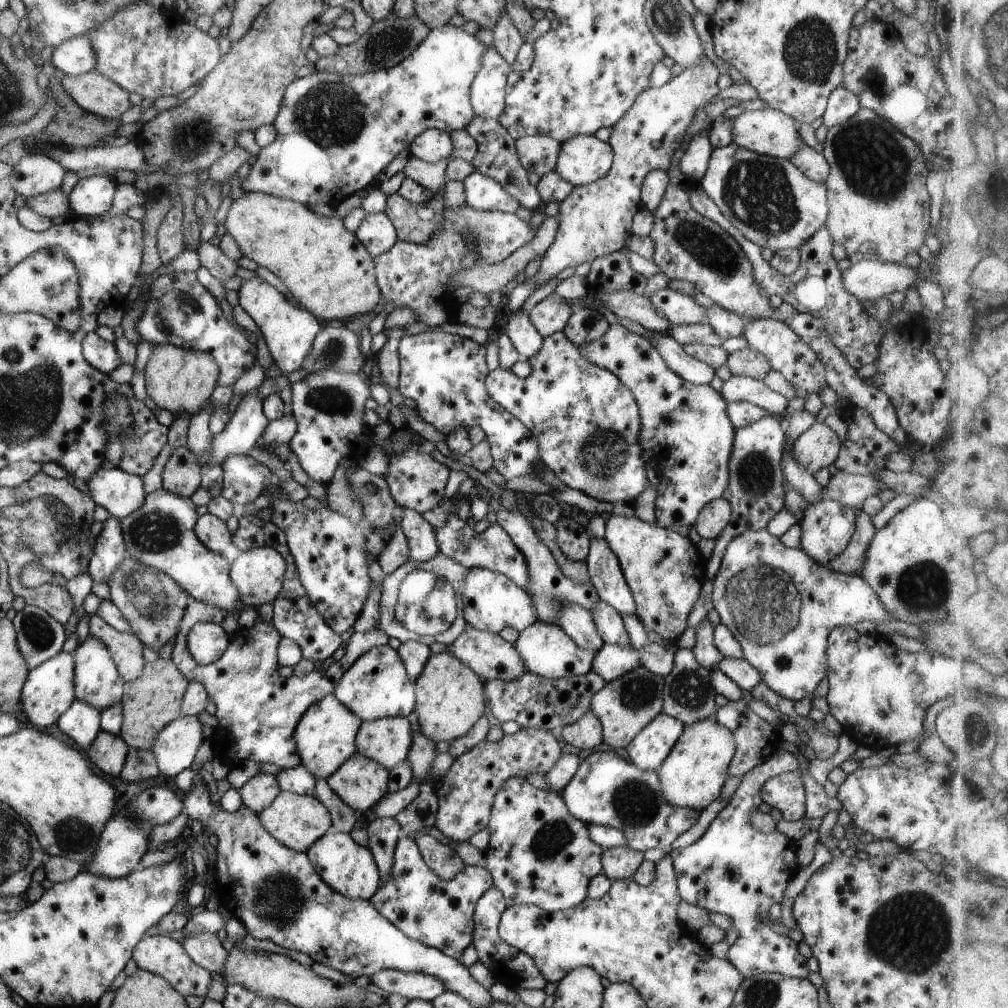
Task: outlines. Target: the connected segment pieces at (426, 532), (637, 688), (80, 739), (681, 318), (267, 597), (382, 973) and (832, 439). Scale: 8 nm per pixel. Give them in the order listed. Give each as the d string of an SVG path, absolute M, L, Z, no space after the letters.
M404 509L399 528L407 539L408 562L422 564L439 554L434 528L424 520L423 514L420 512Z
M642 664L617 680L605 683L591 701L591 712L600 720L604 747L611 750L626 748L642 728L660 715L663 708L663 690L664 677L649 672Z
M77 698L57 723L60 731L74 740L80 748L88 750L102 731L102 713Z
M662 288L648 298L654 310L662 314L671 325L703 324L706 318L706 309L699 306L694 297L682 292Z
M268 546L252 547L243 551L232 564L230 564L229 576L232 584L236 586L238 598L243 607L260 608L264 604L274 602L282 590L282 584L286 573L286 562L274 548Z
M383 969L374 972L371 978L371 988L383 995L400 994L410 1000L432 1001L436 996L446 991L444 982L436 976L422 973L406 973L393 969Z
M815 422L798 440L792 442L792 458L810 474L815 474L834 465L841 447L842 442L834 430L824 422Z

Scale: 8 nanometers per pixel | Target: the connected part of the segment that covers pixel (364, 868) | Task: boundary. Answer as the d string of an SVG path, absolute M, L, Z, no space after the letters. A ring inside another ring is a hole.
M330 830L305 853L320 878L336 893L350 899L370 900L380 887L380 874L368 848L359 846L349 834Z

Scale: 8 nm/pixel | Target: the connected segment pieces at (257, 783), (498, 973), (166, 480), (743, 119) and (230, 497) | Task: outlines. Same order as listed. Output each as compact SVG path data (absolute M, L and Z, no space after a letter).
M264 772L256 774L254 778L248 780L237 791L240 793L240 797L242 797L242 804L248 810L256 812L256 814L268 808L281 792L276 776L265 774Z
M494 886L488 888L484 895L478 900L474 912L474 932L472 932L472 946L476 948L478 959L493 974L494 980L501 981L506 985L518 989L538 989L543 990L547 981L536 967L534 960L530 956L523 954L506 944L499 936L499 924L508 904L506 898L500 890Z
M182 446L172 453L164 472L162 472L162 487L166 492L190 498L201 489L200 464L196 456Z
M774 109L756 110L745 112L732 117L730 132L732 132L732 143L739 148L744 148L760 155L765 155L781 160L790 160L802 146L802 138L798 132L799 124L790 116Z
M230 456L221 467L224 471L221 497L232 504L251 504L264 493L264 484L275 478L268 466L250 456Z

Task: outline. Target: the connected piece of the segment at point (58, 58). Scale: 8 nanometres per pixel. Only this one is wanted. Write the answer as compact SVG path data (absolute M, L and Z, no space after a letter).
M81 35L54 48L51 61L54 67L64 74L79 76L93 72L98 57L88 35Z

